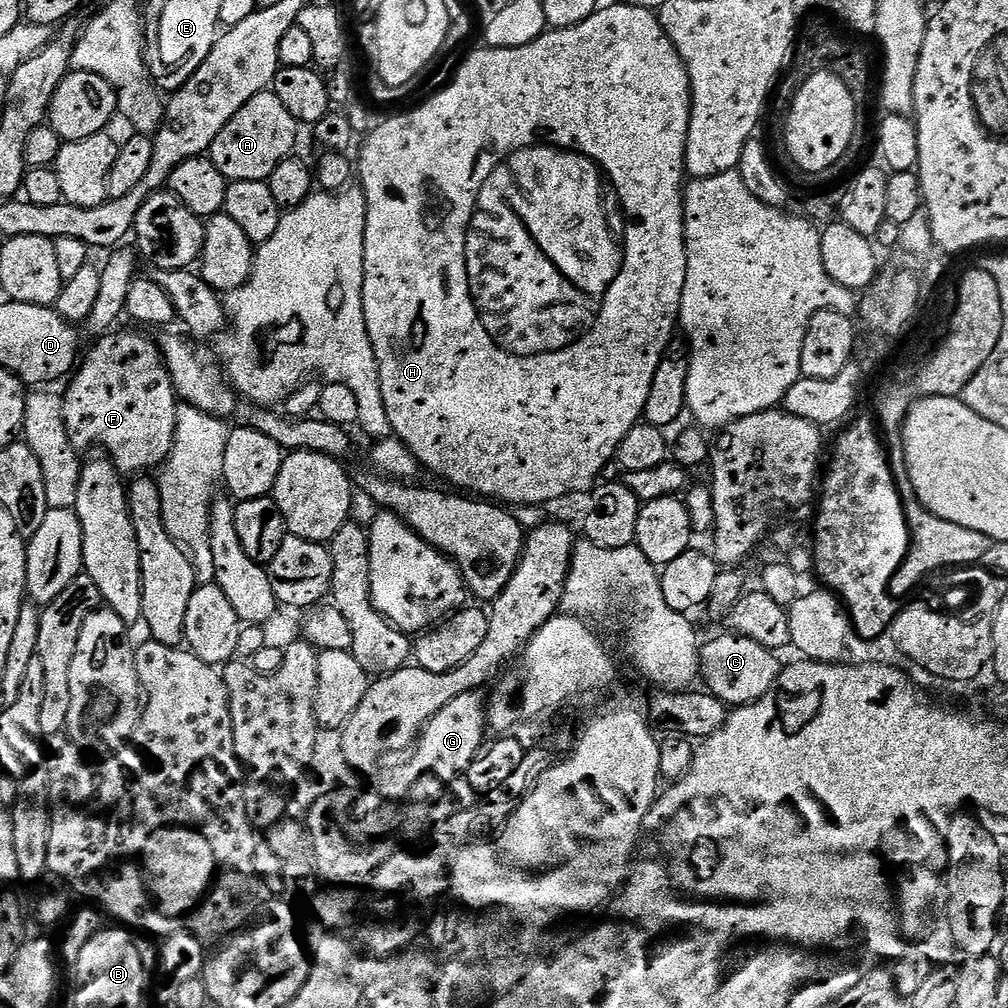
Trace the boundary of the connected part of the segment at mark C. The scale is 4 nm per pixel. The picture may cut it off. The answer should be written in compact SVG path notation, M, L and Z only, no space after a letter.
M727 634L728 636L716 636L699 645L700 674L699 679L704 680L703 687L718 698L723 704L739 706L752 704L758 698L762 698L774 686L774 682L780 676L782 661L777 653L770 648L764 648L758 642L754 642L745 636Z

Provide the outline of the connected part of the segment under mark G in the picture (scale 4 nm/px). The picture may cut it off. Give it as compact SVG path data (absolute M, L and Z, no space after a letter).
M479 691L463 692L454 698L454 702L442 706L442 710L438 710L438 714L434 714L424 725L424 731L411 749L405 764L397 768L385 767L379 773L378 792L385 800L397 802L432 801L442 796L447 789L444 787L456 779L459 781L473 760L481 754L485 743L484 728L486 732L485 697Z

